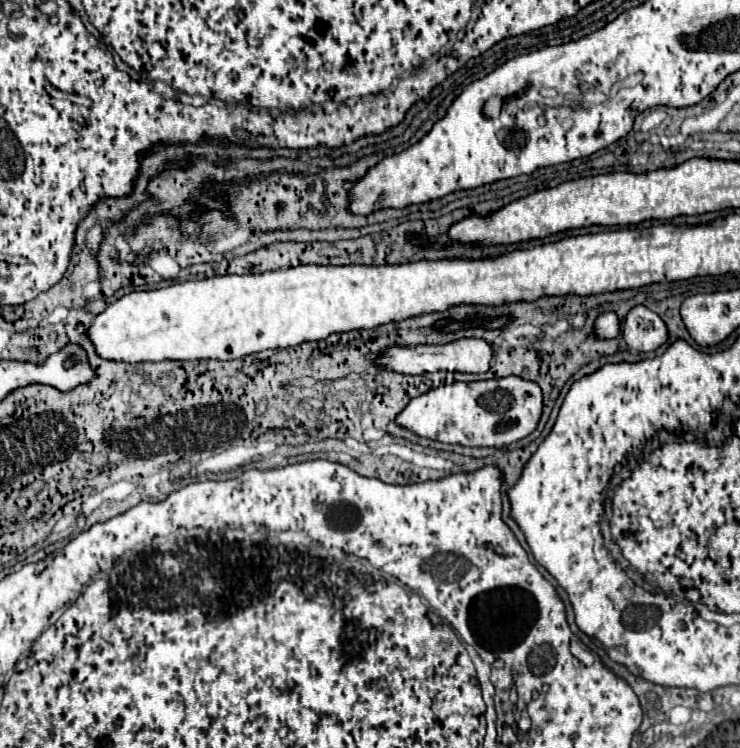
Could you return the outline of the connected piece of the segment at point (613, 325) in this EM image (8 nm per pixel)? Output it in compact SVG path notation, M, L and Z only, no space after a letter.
M606 312L596 320L596 334L602 338L614 338L618 334L620 322L614 312Z

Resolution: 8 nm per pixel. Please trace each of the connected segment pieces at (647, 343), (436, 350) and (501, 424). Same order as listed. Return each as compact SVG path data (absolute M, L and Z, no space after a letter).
M634 306L624 322L624 342L636 352L654 352L670 338L666 322L646 306Z
M462 338L444 346L392 346L388 348L378 360L376 364L400 372L400 374L422 374L422 372L436 372L436 370L446 370L446 372L470 372L470 374L482 374L490 370L490 362L494 358L494 350L486 340L478 340L478 338Z
M518 376L480 380L480 382L452 382L434 388L414 400L398 414L396 422L418 436L432 440L462 444L462 446L494 446L516 442L532 434L542 416L542 390L530 380Z

